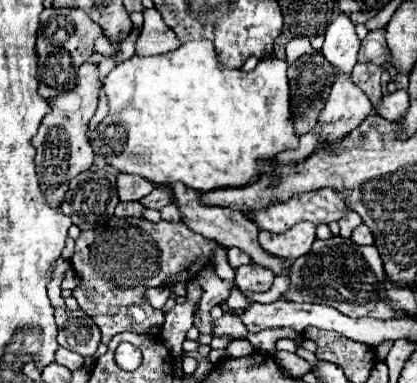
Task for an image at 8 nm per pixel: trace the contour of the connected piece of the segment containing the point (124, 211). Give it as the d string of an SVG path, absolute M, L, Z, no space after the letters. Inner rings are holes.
M119 202L115 208L117 216L141 216L145 212L145 206L141 202Z

